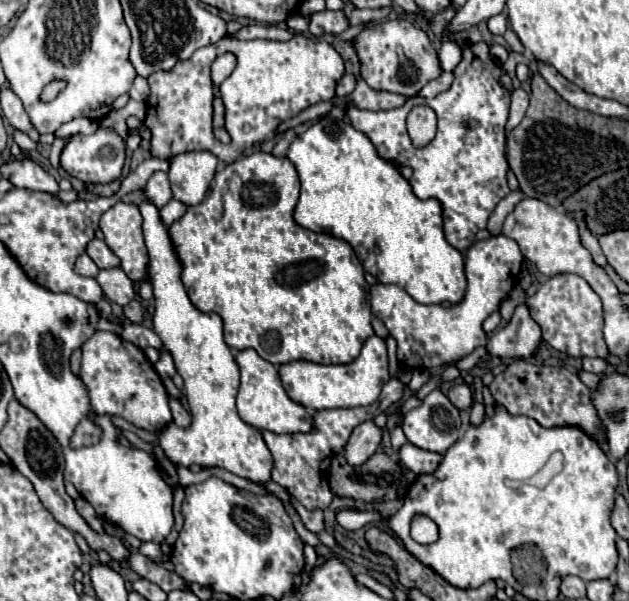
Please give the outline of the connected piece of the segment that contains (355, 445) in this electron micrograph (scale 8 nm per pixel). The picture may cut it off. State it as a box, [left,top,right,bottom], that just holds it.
[345,420,383,466]

